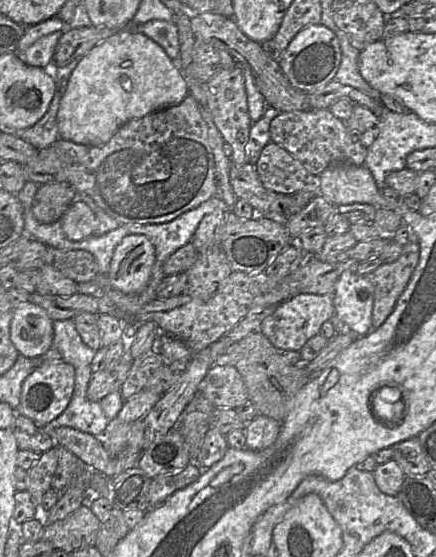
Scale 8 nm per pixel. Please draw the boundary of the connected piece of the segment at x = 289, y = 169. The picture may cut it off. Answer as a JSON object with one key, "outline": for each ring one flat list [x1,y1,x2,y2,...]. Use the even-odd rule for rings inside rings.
{"outline":[[272,141,262,149,255,167,268,190,280,194,299,191,319,194,319,177,312,175,298,159]]}

